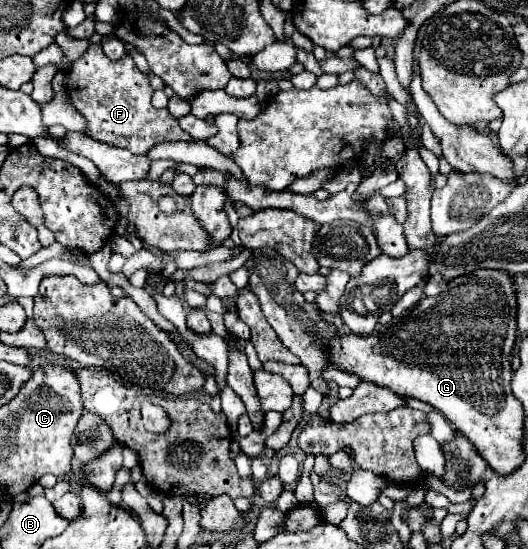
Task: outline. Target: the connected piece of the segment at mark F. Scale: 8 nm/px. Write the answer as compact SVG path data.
M91 44L87 52L73 62L67 74L67 94L73 106L87 118L87 134L105 144L125 148L133 154L147 154L159 142L193 142L187 132L179 130L179 124L169 110L159 110L151 104L153 88L133 60L125 54L121 60L113 62L103 54L101 44Z

